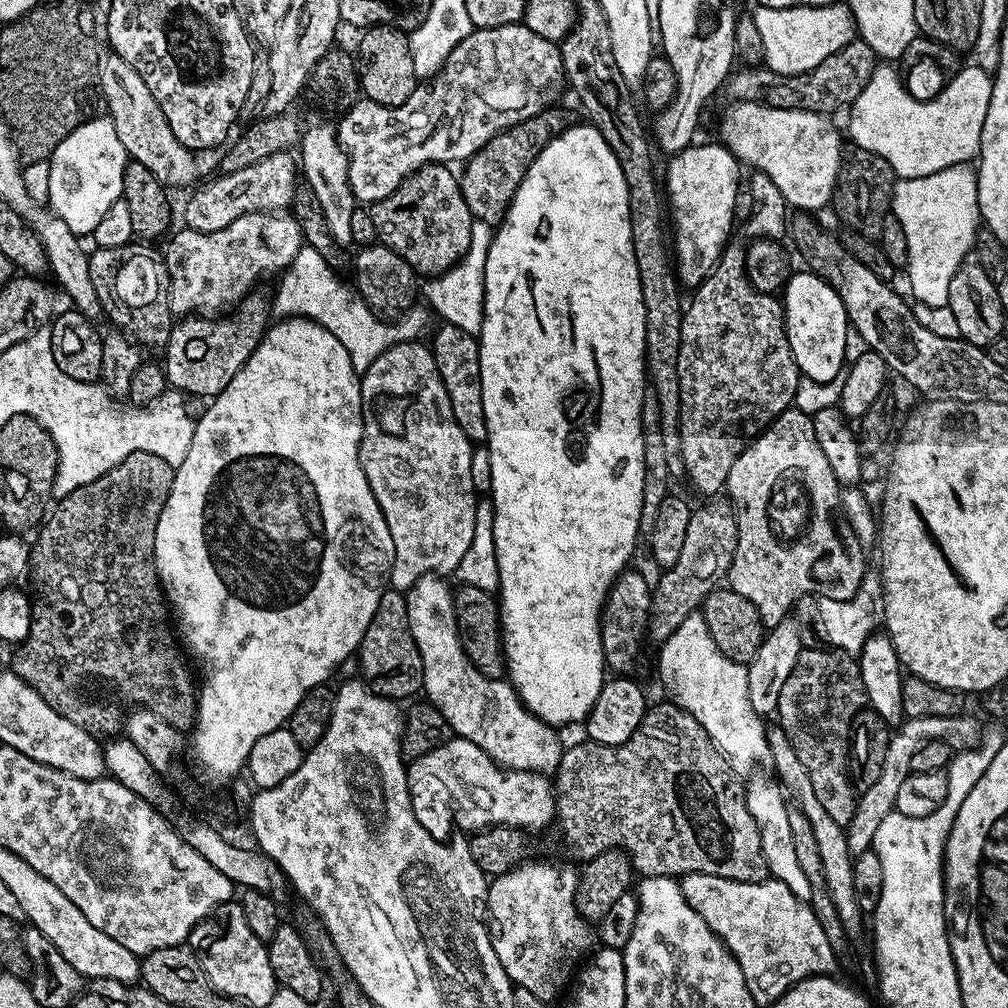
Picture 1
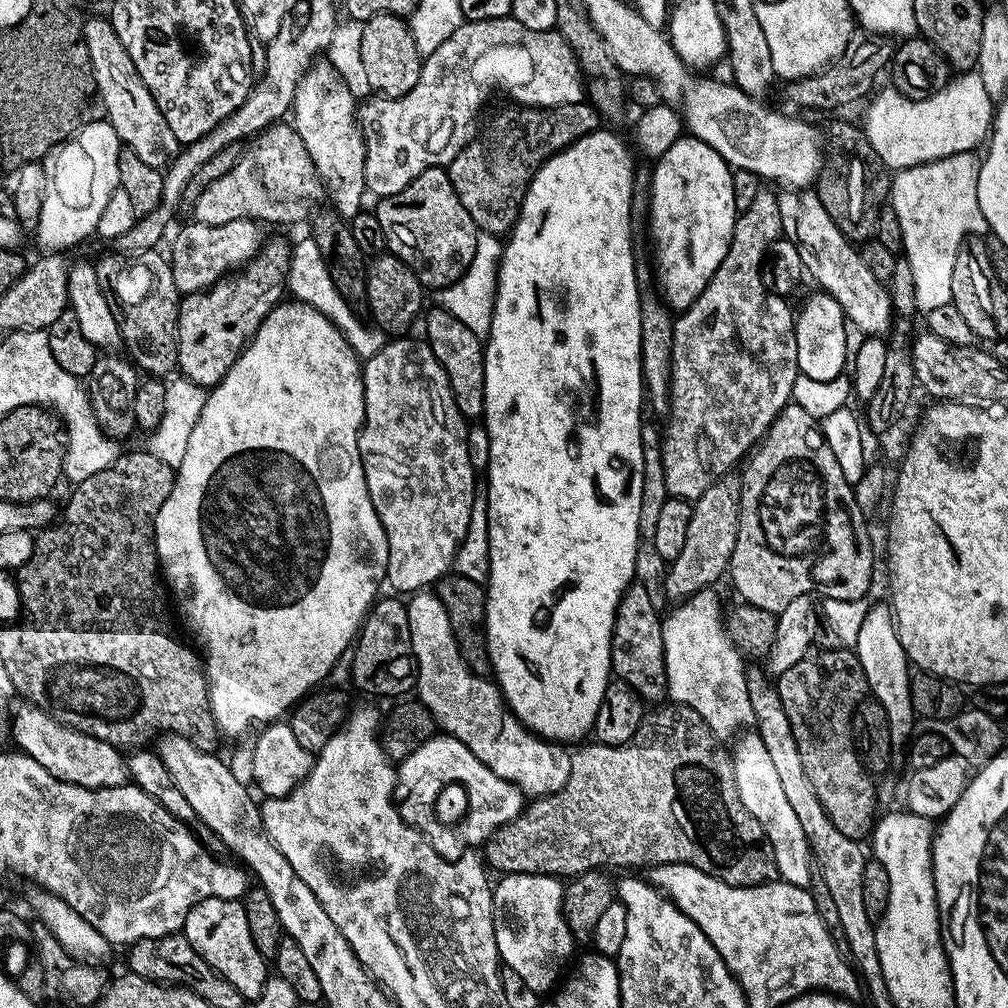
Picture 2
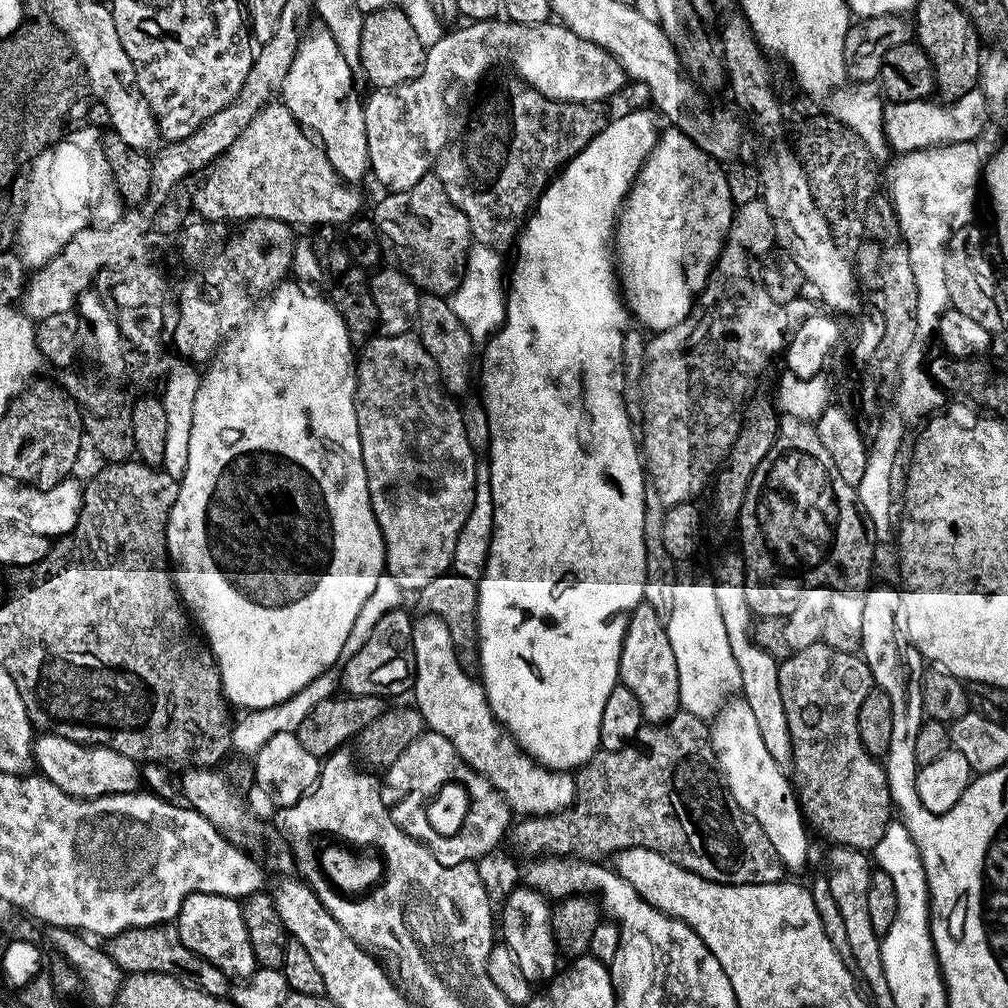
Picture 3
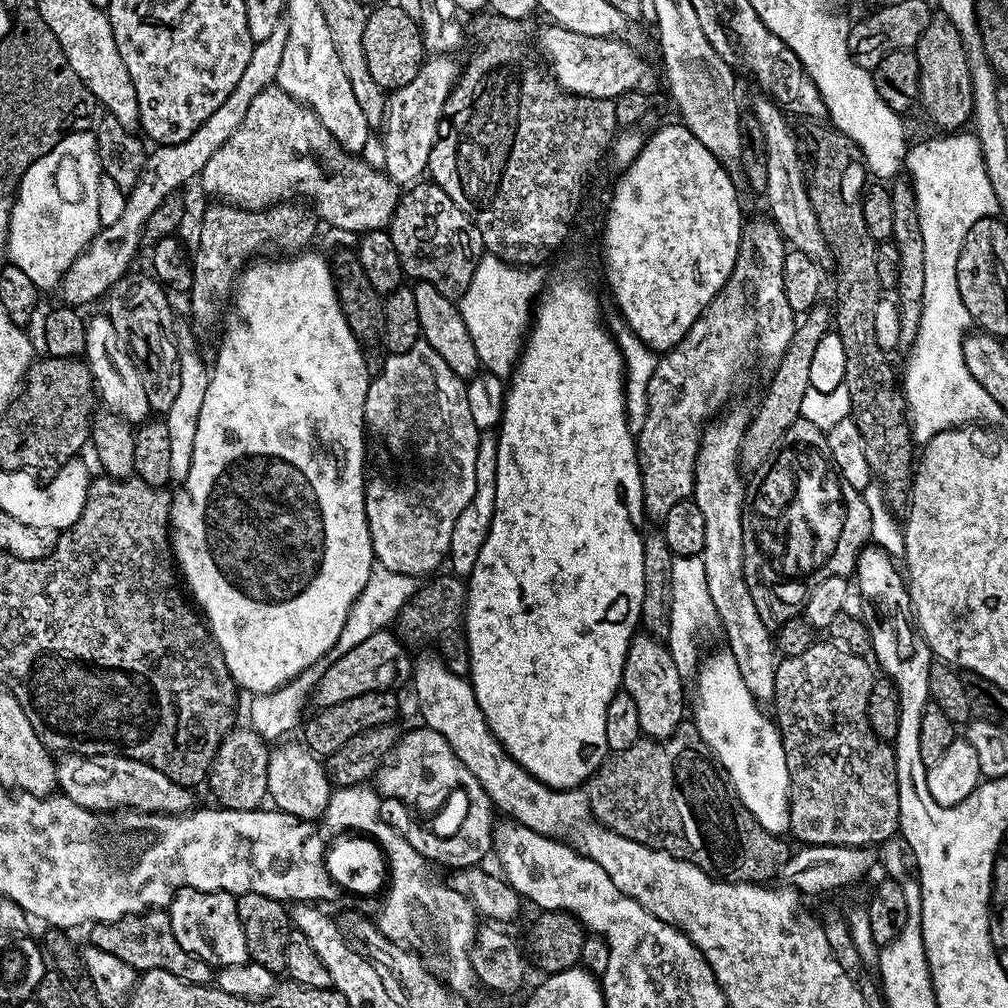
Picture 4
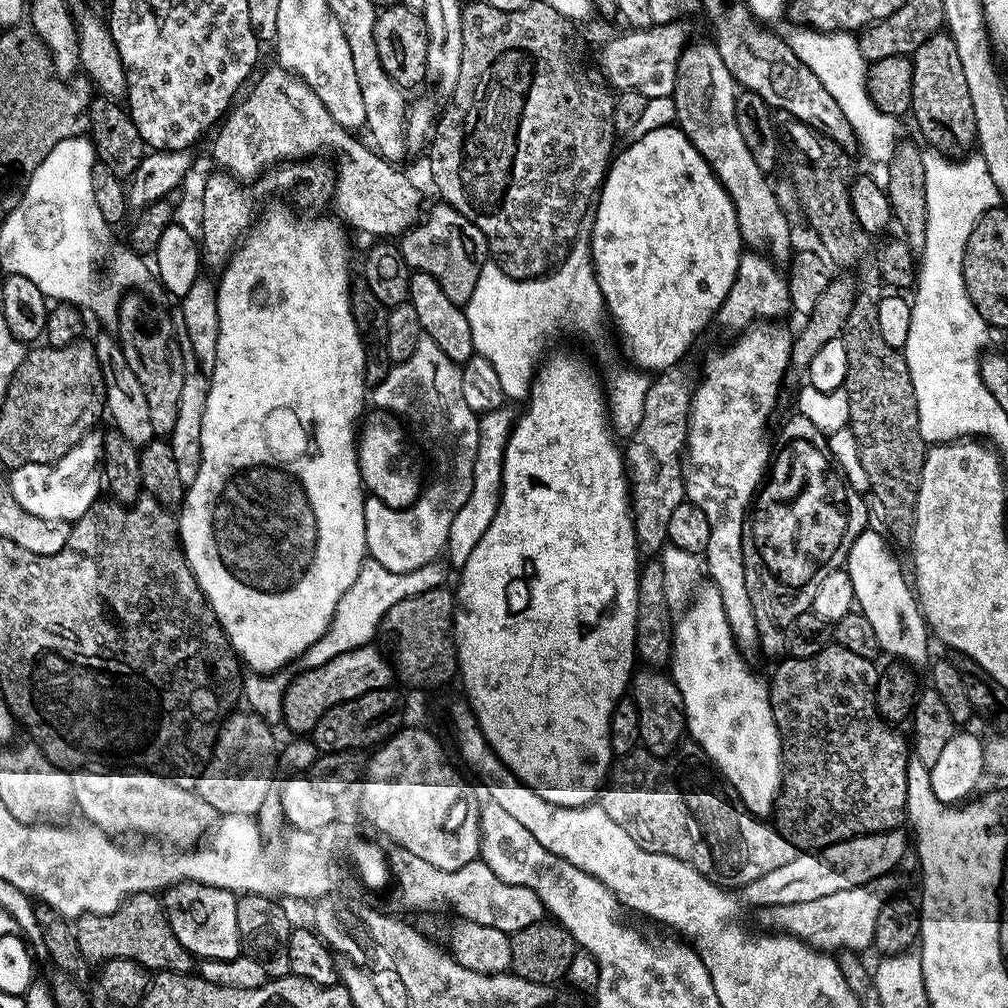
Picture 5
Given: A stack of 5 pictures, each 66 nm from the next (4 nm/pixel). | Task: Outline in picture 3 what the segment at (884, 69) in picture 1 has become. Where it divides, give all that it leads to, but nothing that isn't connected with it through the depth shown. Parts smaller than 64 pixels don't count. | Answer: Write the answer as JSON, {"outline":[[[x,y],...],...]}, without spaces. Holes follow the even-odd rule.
{"outline":[[[979,90],[967,92],[962,98],[951,102],[915,100],[914,102],[889,103],[884,110],[884,133],[893,153],[914,152],[918,148],[935,148],[938,144],[975,141],[976,135],[989,119],[984,96]]]}

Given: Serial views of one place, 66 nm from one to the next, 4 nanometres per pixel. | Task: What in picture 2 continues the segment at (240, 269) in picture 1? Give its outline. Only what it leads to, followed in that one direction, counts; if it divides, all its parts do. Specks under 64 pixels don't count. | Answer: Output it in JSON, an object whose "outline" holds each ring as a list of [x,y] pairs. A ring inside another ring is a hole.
{"outline":[[[235,220],[222,226],[189,222],[176,236],[172,244],[170,263],[174,274],[174,286],[181,294],[202,292],[212,287],[225,276],[241,269],[255,258],[265,243],[266,236],[260,233],[261,225],[255,220]]]}

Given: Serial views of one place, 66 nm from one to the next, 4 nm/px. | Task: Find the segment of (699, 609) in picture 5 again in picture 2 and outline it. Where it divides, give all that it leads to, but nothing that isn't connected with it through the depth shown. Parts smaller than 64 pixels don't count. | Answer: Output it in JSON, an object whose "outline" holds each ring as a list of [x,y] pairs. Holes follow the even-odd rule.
{"outline":[[[748,730],[735,741],[735,744],[736,749],[733,747],[730,755],[734,782],[738,786],[738,798],[742,798],[742,806],[746,806],[746,810],[750,810],[754,818],[758,818],[758,826],[762,826],[774,850],[774,862],[778,866],[780,880],[799,888],[810,889],[810,874],[814,870],[814,861],[812,853],[808,851],[806,834],[802,834],[798,817],[794,815],[790,802],[786,802],[786,794],[782,791],[769,752],[766,751],[766,746],[762,746],[762,738],[755,730]]]}

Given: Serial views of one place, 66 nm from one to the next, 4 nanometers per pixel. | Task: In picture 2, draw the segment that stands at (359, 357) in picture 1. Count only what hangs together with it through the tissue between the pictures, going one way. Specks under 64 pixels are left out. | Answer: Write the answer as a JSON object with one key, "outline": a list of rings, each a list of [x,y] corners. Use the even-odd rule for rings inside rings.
{"outline":[[[311,238],[295,241],[292,244],[292,257],[290,258],[290,270],[288,271],[287,291],[293,301],[301,304],[309,304],[314,310],[321,312],[346,338],[346,342],[355,350],[361,361],[370,359],[386,343],[386,337],[379,328],[371,323],[359,320],[355,316],[353,305],[349,304],[342,294],[338,294],[338,286],[334,286],[334,278],[330,278],[330,270],[326,270],[326,262],[322,262],[322,254],[318,254],[318,246],[314,246]]]}

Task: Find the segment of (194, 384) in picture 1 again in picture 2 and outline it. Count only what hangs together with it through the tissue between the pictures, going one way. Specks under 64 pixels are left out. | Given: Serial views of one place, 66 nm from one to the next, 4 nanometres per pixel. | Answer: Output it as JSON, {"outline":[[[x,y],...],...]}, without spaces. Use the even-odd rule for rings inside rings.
{"outline":[[[269,239],[243,268],[202,292],[191,292],[180,302],[176,323],[176,366],[183,379],[210,390],[234,366],[262,322],[285,299],[292,244]]]}

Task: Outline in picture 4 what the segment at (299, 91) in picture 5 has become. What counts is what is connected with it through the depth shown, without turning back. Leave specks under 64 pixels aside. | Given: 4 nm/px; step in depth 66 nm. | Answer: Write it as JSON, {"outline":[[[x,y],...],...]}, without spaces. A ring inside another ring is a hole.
{"outline":[[[273,86],[262,90],[262,94],[258,94],[258,98],[254,98],[254,102],[250,104],[250,110],[246,112],[246,118],[242,118],[242,126],[238,126],[238,130],[234,130],[234,134],[230,134],[230,138],[226,138],[224,145],[214,152],[210,162],[206,162],[206,166],[198,177],[198,184],[201,184],[212,195],[212,198],[219,198],[221,201],[235,204],[237,208],[249,210],[266,209],[269,205],[278,204],[280,201],[291,201],[294,197],[303,195],[314,200],[312,201],[313,207],[319,219],[325,225],[328,223],[332,227],[344,232],[363,234],[374,230],[383,230],[390,225],[393,212],[396,209],[402,192],[400,186],[394,183],[383,171],[377,170],[377,172],[372,172],[371,166],[364,164],[362,159],[364,158],[345,152],[342,145],[330,134],[330,130],[326,130],[326,126],[322,126],[322,122],[312,113],[311,108],[307,108],[305,104],[298,103],[293,96],[281,90],[278,86]]]}

